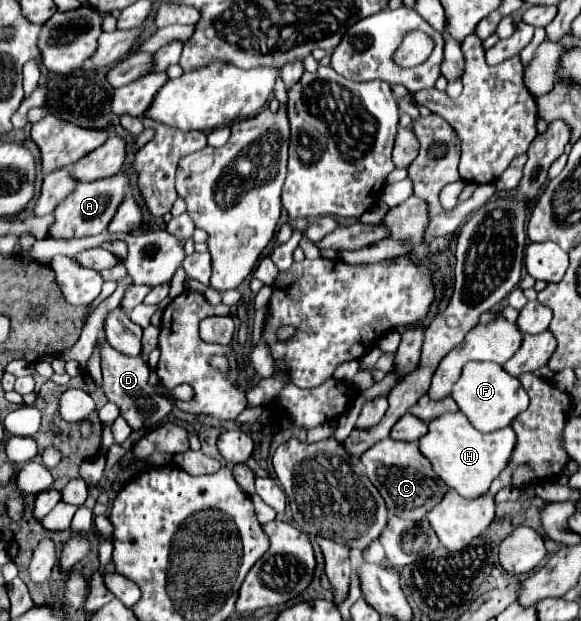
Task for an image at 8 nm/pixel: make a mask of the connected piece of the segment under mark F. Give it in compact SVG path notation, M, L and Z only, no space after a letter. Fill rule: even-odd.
M493 362L465 364L463 374L459 382L451 388L449 396L457 402L459 410L479 432L493 432L497 428L509 426L511 420L529 406L529 396L523 390L521 382L515 376L509 376L509 372L505 372L503 366L497 366Z

